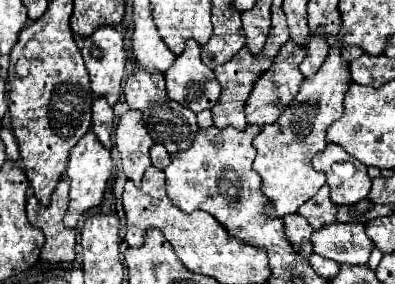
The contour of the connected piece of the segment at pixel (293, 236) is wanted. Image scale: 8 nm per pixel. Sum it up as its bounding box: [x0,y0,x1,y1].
[284,213,312,257]

